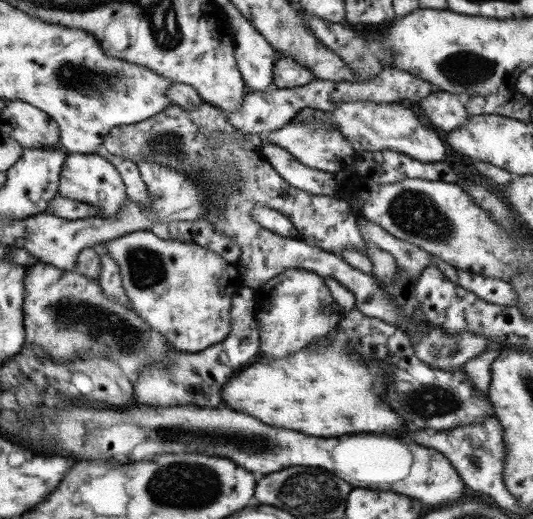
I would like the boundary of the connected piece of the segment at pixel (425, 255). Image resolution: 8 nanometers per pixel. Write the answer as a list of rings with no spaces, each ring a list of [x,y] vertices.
[[[359,219],[357,228],[364,242],[371,241],[381,250],[388,252],[399,269],[407,271],[410,277],[417,278],[420,272],[430,264],[430,254],[414,244],[409,244],[391,236],[380,226],[368,219]]]

